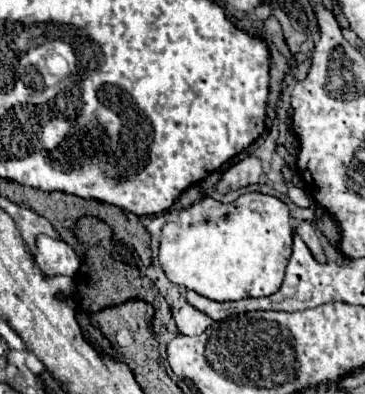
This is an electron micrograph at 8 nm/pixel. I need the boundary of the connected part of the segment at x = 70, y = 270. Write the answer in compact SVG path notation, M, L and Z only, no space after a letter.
M39 236L37 238L37 254L35 262L43 270L45 276L75 276L79 270L79 260L69 244L63 240L55 240L49 236Z

